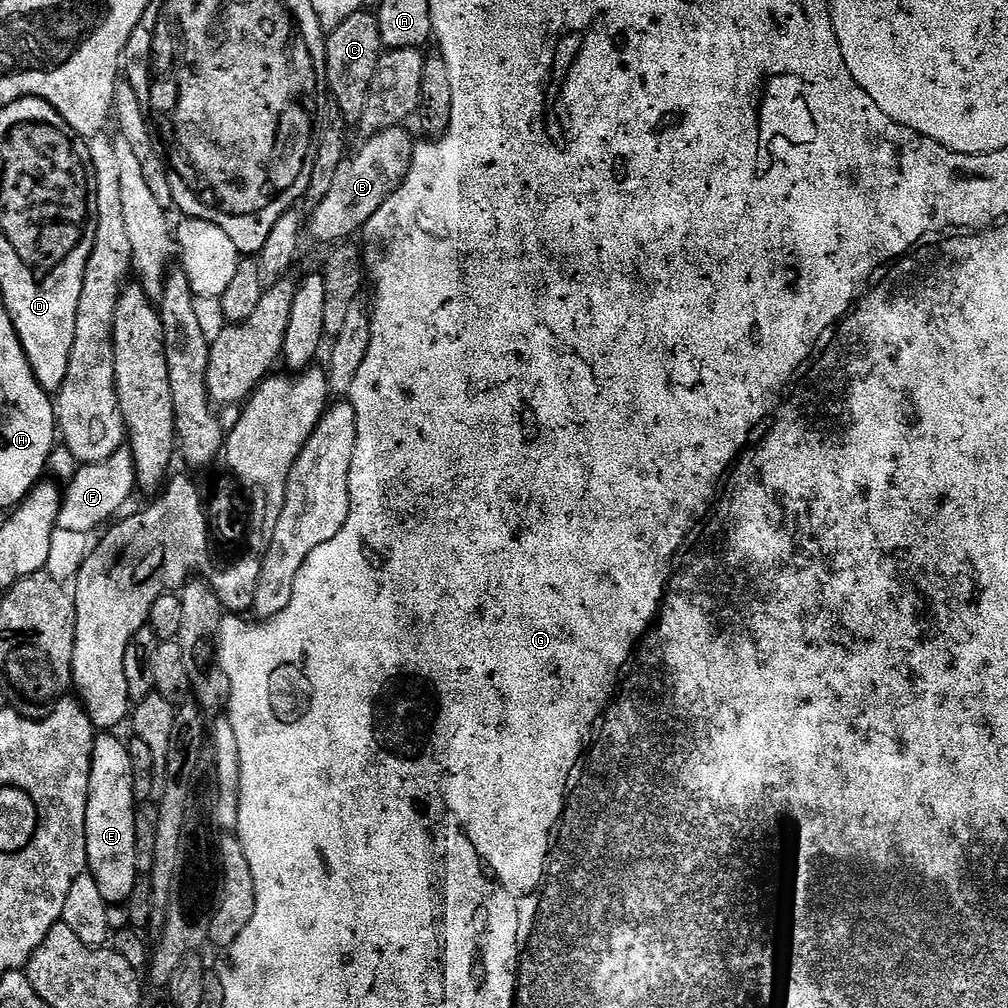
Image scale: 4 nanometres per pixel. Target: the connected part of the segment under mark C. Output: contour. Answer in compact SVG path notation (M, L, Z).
M361 10L350 14L338 27L327 33L324 41L326 54L326 88L336 99L340 112L352 122L359 121L362 110L366 106L366 98L370 90L370 82L374 70L382 55L380 31L375 15L371 11Z

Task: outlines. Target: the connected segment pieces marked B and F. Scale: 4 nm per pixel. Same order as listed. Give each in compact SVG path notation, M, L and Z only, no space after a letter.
M407 127L387 128L374 136L369 136L356 153L349 155L338 166L334 174L333 185L326 198L322 199L316 209L310 212L312 221L307 221L306 228L312 231L316 240L327 246L347 241L359 233L364 224L374 216L378 206L400 185L412 161L414 139L407 132Z
M126 446L119 448L102 463L77 467L66 486L57 527L91 535L98 526L106 521L109 523L118 514L116 512L127 502L137 486L133 454Z

